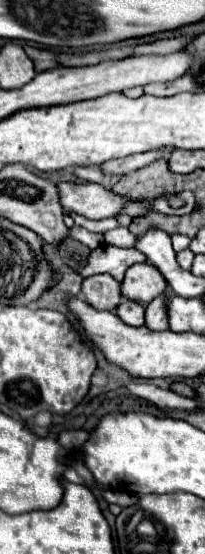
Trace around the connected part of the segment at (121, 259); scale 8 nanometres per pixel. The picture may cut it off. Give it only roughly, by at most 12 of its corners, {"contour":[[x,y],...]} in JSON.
{"contour":[[104,243],[76,271],[108,273],[122,281],[128,267],[146,260],[138,249]]}

